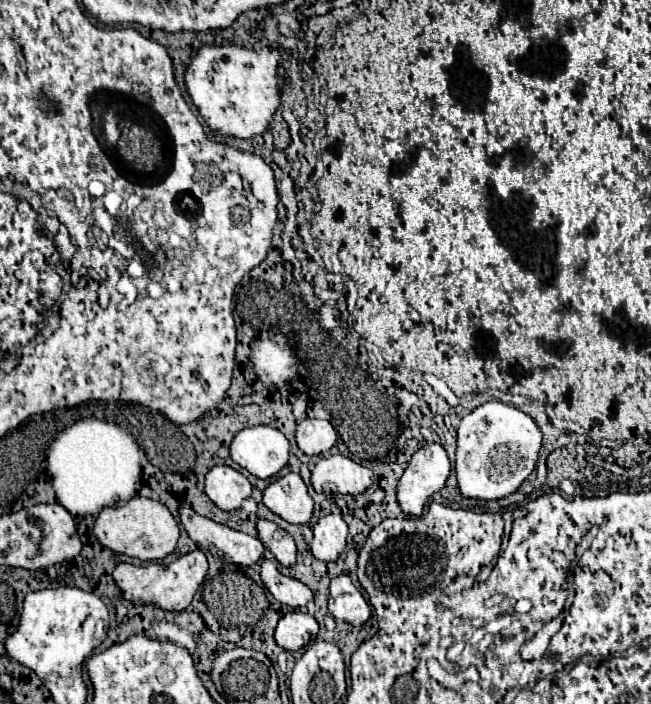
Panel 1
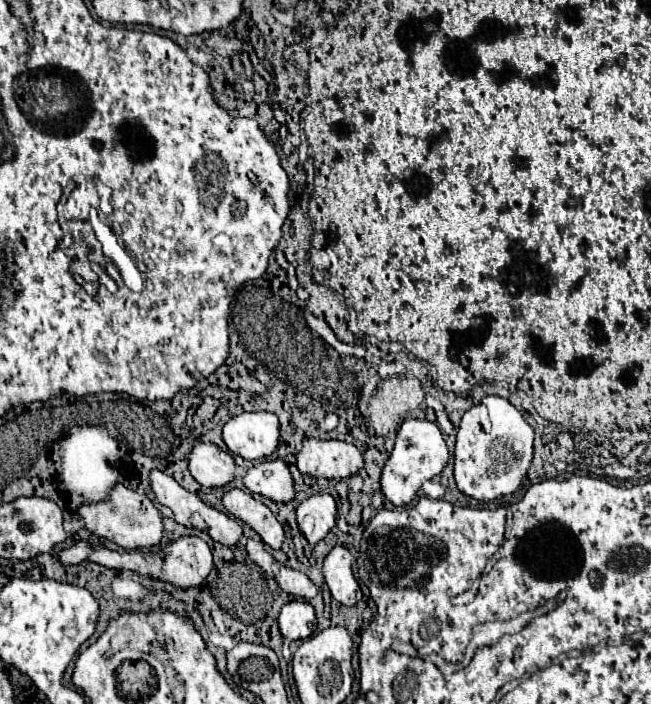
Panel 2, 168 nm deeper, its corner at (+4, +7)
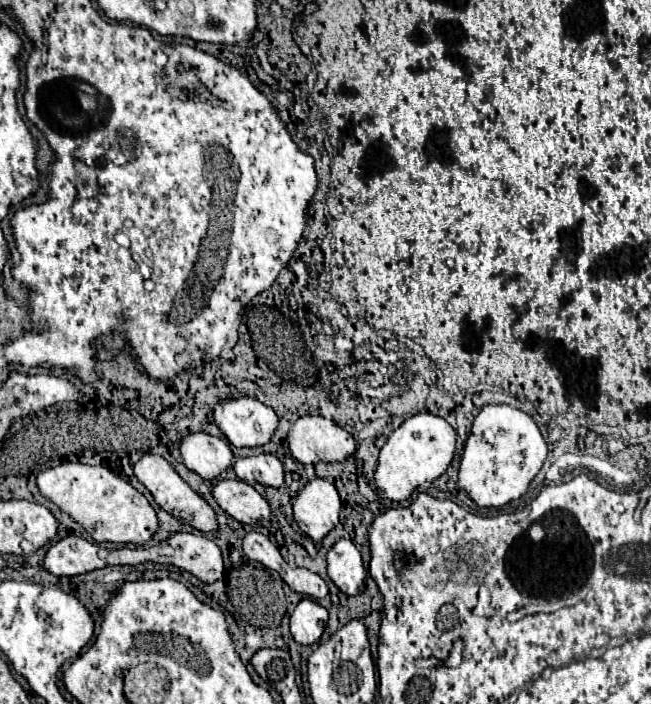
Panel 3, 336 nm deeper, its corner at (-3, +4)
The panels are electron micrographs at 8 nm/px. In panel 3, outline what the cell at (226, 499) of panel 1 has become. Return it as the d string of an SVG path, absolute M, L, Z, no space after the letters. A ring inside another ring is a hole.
M191 432L181 438L179 452L189 470L197 472L203 480L217 478L227 466L233 464L233 452L223 438L205 432Z

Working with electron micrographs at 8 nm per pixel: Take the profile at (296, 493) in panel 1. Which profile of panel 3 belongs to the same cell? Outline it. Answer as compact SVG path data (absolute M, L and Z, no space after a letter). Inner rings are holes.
M253 454L253 456L243 456L237 458L233 464L233 470L237 478L249 484L261 484L261 486L283 486L285 482L285 472L283 464L277 456L273 454Z

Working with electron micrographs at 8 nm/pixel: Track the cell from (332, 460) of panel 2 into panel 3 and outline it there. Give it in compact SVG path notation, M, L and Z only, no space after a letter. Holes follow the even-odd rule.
M305 414L295 420L287 434L289 452L301 464L341 462L355 454L353 436L323 416Z

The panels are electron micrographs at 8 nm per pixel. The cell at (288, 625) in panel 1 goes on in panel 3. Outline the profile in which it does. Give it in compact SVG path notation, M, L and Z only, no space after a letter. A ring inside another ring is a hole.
M303 598L291 614L291 634L297 644L315 644L325 632L329 614L327 610L311 598Z

